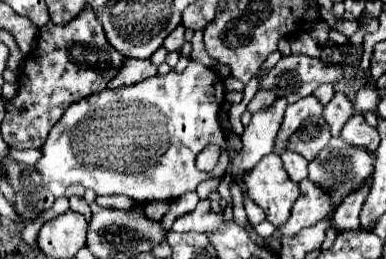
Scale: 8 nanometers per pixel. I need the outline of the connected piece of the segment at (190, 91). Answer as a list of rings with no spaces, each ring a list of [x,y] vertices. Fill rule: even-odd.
[[[190,61],[182,73],[170,71],[164,77],[150,77],[132,87],[106,89],[100,95],[92,95],[92,99],[84,99],[84,103],[72,103],[68,111],[64,111],[60,123],[50,131],[42,157],[36,163],[36,171],[44,177],[44,185],[54,193],[54,197],[62,197],[64,189],[72,183],[82,183],[88,189],[94,189],[98,195],[126,195],[132,201],[172,201],[180,195],[194,191],[198,183],[208,177],[220,177],[228,167],[228,151],[226,151],[226,135],[220,123],[220,109],[224,103],[224,83],[220,75],[204,67],[196,61]],[[206,145],[220,145],[222,155],[220,163],[210,173],[202,173],[196,169],[196,155]]]

